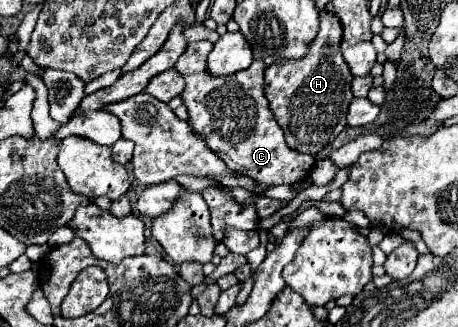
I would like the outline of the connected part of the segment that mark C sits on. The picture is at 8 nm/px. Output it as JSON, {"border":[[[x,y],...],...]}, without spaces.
{"border":[[[210,41],[188,43],[186,51],[174,65],[174,69],[186,79],[182,99],[188,107],[188,123],[192,129],[206,139],[212,151],[222,155],[230,169],[252,177],[258,183],[256,193],[268,185],[290,185],[306,179],[314,167],[314,157],[298,153],[286,145],[284,133],[280,131],[264,95],[264,63],[258,63],[256,59],[244,71],[226,77],[212,77],[210,71],[206,71],[206,59],[210,51]]]}

